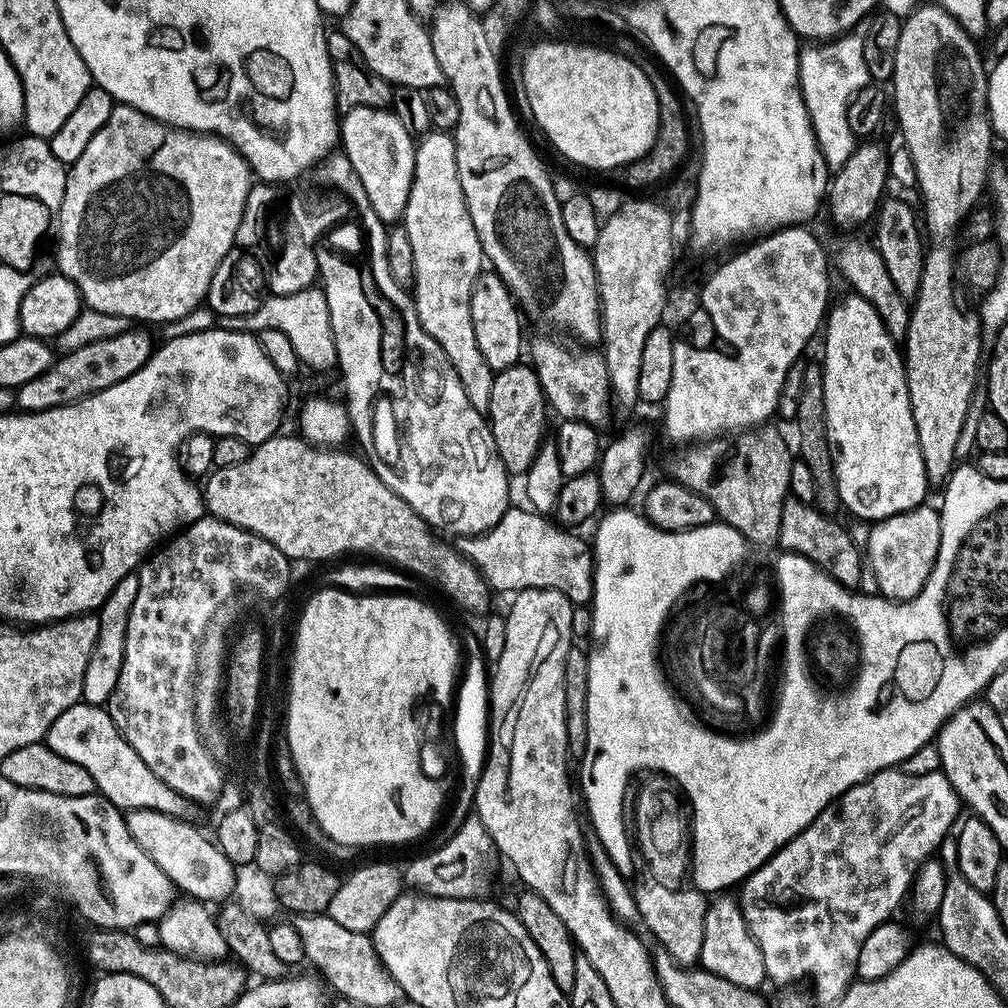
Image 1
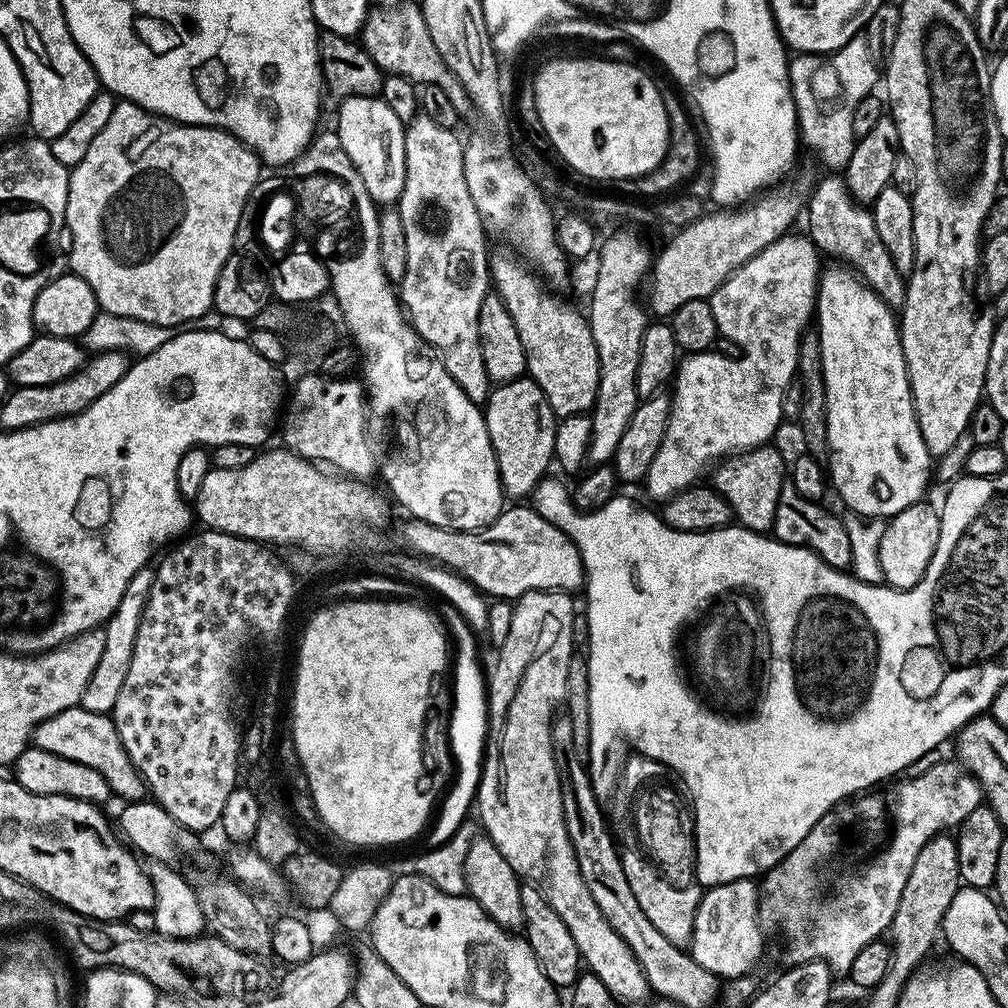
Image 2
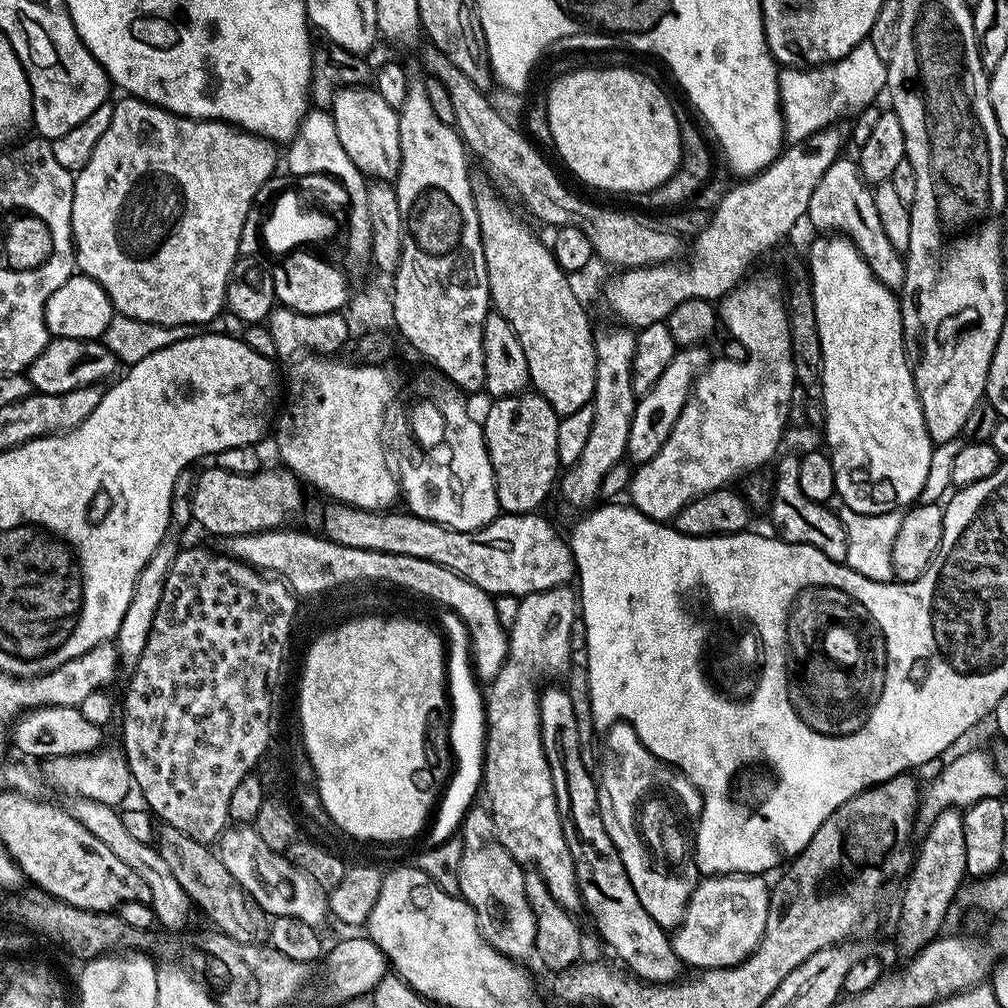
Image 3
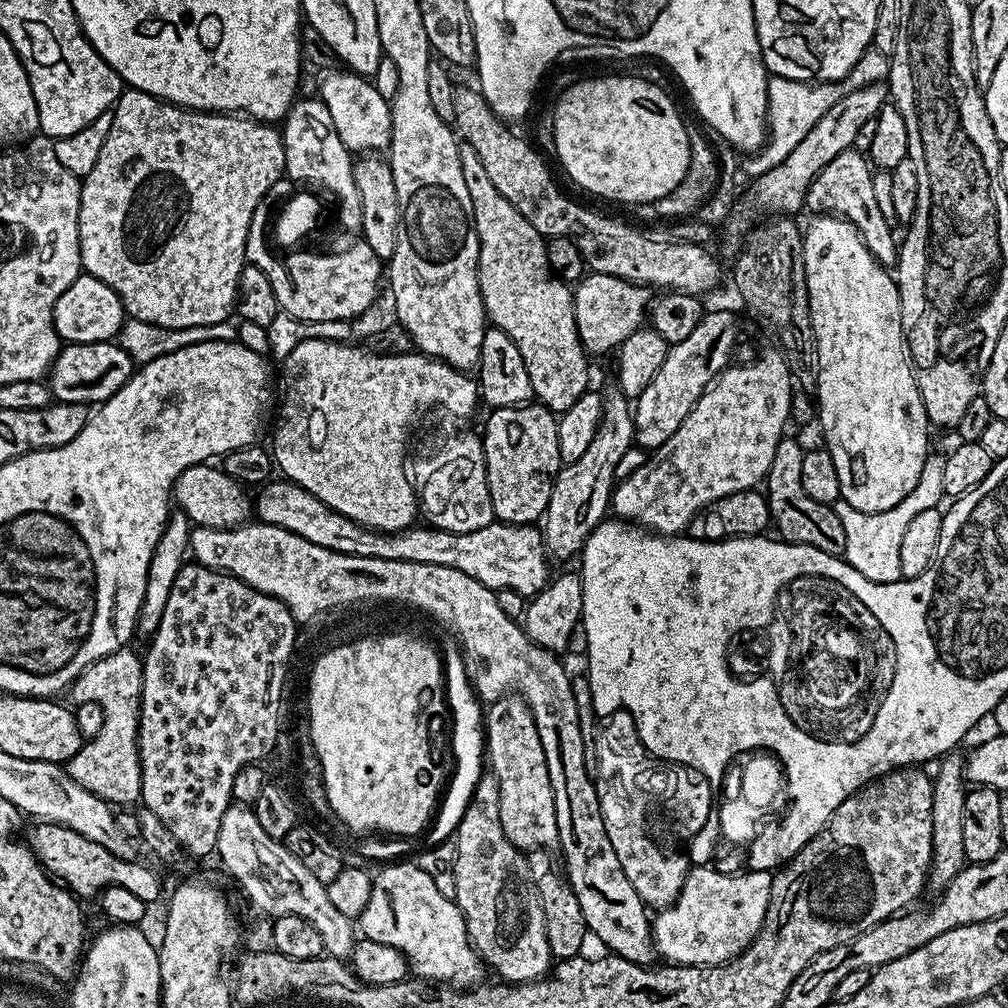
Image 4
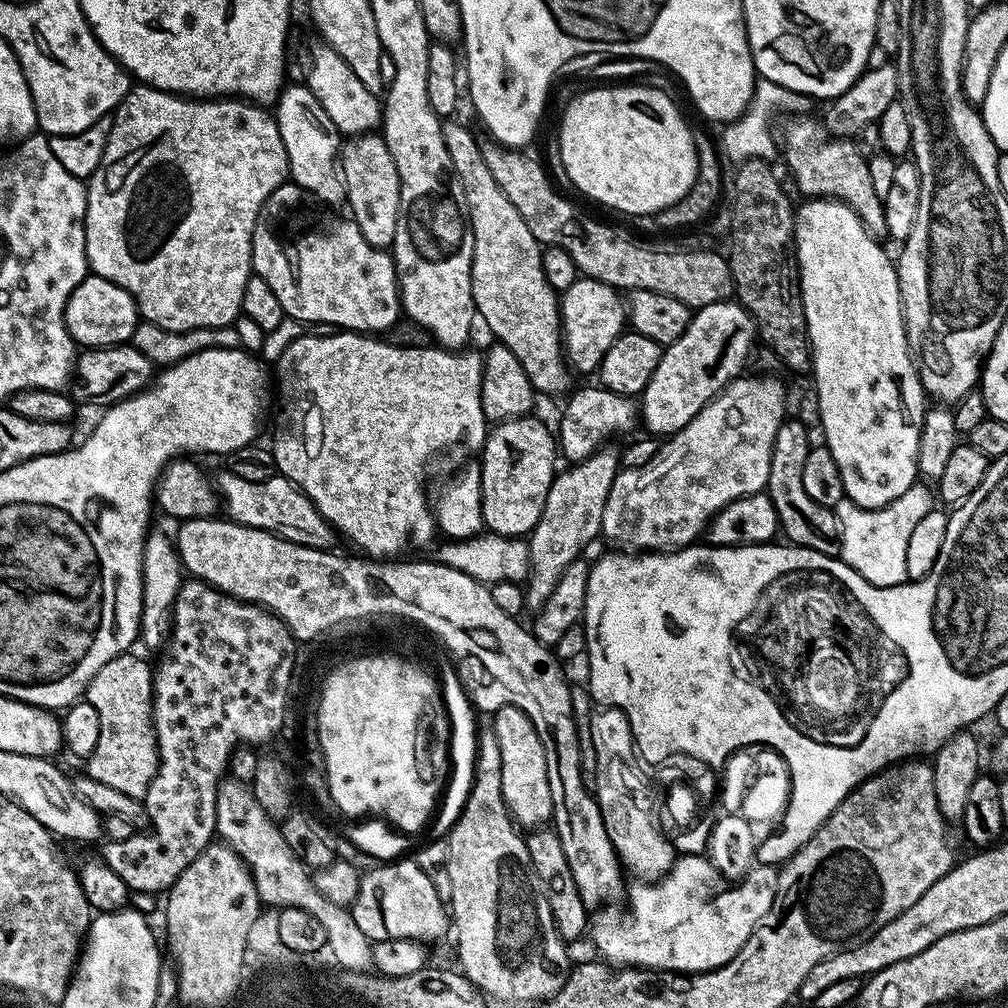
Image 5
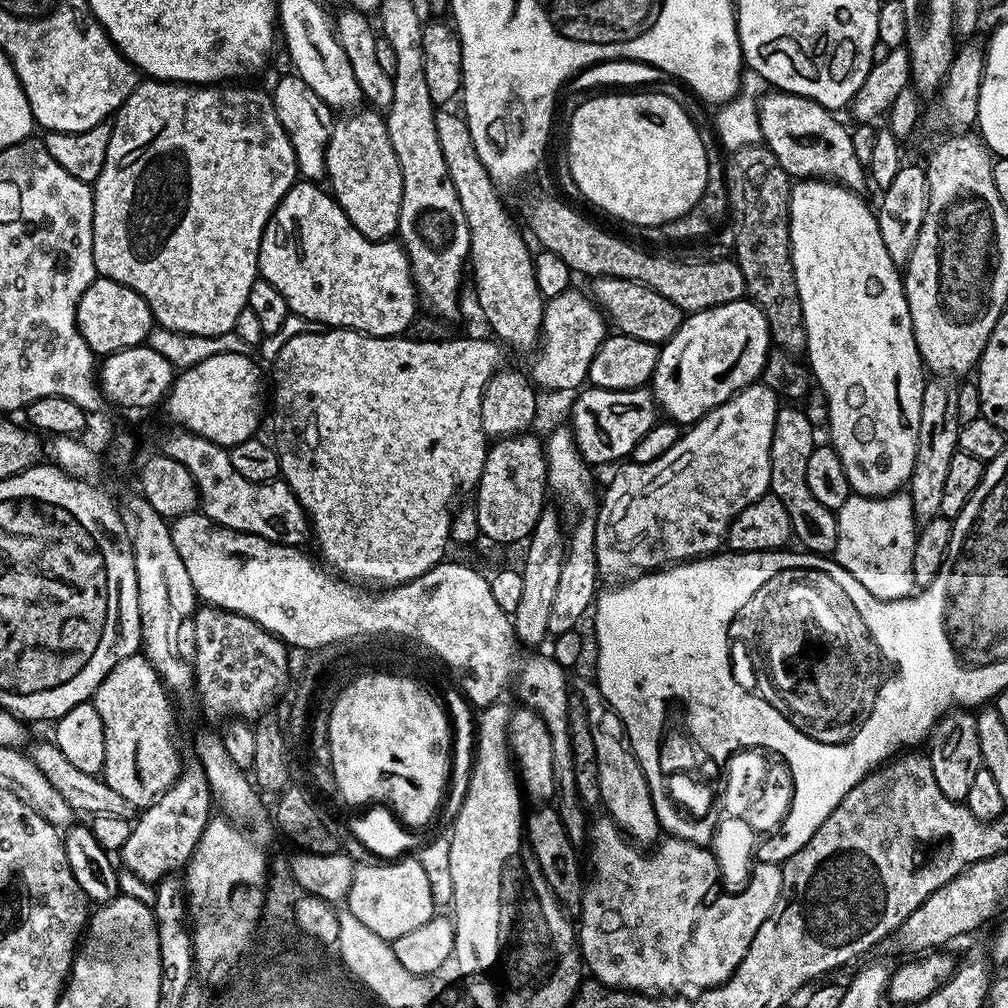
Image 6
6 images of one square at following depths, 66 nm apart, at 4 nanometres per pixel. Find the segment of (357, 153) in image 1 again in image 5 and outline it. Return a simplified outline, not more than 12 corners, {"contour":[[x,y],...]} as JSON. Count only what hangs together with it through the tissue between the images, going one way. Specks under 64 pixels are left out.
{"contour":[[325,42],[308,89],[345,137],[382,124],[382,100]]}

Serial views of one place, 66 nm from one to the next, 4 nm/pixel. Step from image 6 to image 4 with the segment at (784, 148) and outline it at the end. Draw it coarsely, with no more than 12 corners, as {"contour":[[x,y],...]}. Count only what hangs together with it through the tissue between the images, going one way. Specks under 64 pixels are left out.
{"contour":[[843,152],[814,178],[812,214],[849,220],[883,268],[900,258],[865,153]]}

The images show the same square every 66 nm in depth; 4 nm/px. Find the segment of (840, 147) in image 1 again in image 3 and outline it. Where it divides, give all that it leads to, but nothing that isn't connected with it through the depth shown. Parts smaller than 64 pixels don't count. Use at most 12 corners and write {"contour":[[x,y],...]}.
{"contour":[[863,40],[832,64],[779,69],[784,139],[800,144],[876,96]]}

